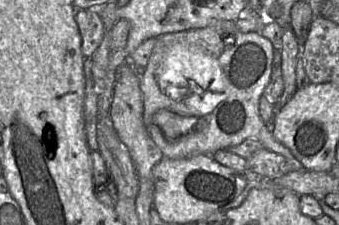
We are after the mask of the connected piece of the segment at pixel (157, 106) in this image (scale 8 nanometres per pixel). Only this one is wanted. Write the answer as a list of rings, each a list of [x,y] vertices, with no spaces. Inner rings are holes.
[[[218,20],[204,28],[194,28],[194,29],[184,30],[176,34],[167,33],[160,35],[156,38],[158,38],[158,40],[156,41],[148,65],[143,70],[143,72],[140,73],[141,77],[140,90],[142,92],[143,105],[144,105],[143,121],[151,138],[156,143],[156,145],[161,149],[164,158],[182,159],[199,154],[213,155],[218,150],[228,150],[228,148],[239,145],[248,138],[254,138],[259,140],[263,144],[264,148],[273,151],[278,155],[283,156],[291,166],[292,171],[305,169],[301,164],[301,162],[292,154],[290,149],[288,149],[286,146],[284,146],[282,143],[280,143],[278,140],[274,138],[270,127],[262,121],[259,115],[260,98],[266,93],[267,88],[272,81],[271,72],[272,72],[272,61],[274,57],[274,48],[272,43],[267,38],[262,36],[259,31],[253,31],[248,33],[243,33],[239,31],[236,27],[236,22],[232,20]],[[162,109],[168,110],[183,117],[196,117],[198,118],[198,121],[194,123],[193,129],[189,131],[187,134],[172,139],[166,137],[161,131],[160,127],[153,123],[154,114]]]

